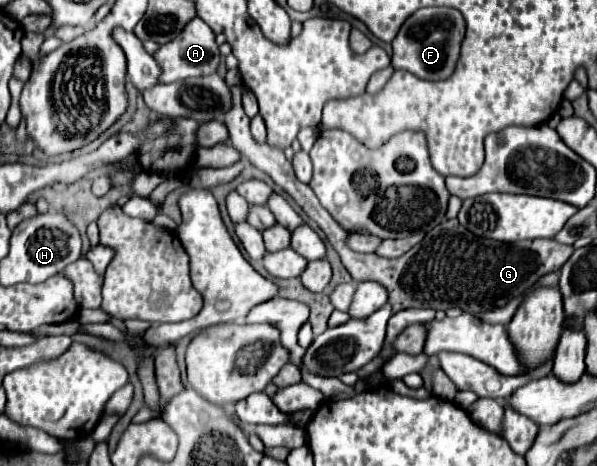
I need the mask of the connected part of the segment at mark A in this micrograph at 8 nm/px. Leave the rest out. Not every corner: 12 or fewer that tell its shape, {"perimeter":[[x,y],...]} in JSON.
{"perimeter":[[194,18],[154,58],[162,82],[216,74],[216,36]]}

